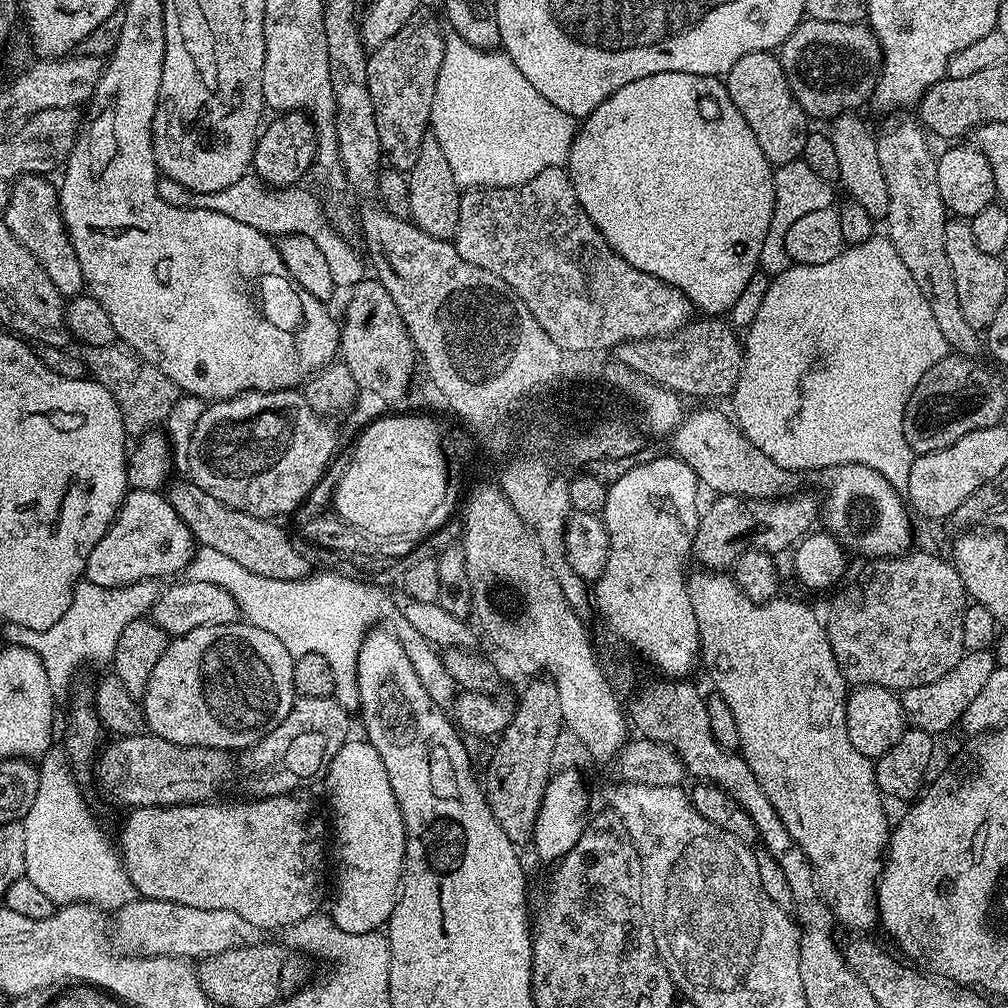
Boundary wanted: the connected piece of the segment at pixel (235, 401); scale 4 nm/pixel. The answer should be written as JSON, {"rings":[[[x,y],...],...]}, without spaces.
{"rings":[[[283,388],[273,392],[242,392],[229,400],[217,400],[204,409],[198,426],[190,438],[187,475],[193,484],[202,486],[206,494],[214,494],[218,502],[252,516],[280,518],[283,512],[295,513],[302,501],[314,490],[337,451],[336,432],[329,421],[321,417],[306,402],[303,391]]]}

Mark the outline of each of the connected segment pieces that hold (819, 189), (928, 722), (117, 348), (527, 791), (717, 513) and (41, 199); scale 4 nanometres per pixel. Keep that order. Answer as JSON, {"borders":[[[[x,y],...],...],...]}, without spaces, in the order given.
{"borders":[[[[804,159],[794,162],[786,162],[775,169],[772,181],[774,182],[774,214],[770,218],[770,230],[766,234],[766,242],[762,242],[762,254],[760,255],[759,271],[768,272],[769,277],[777,276],[786,271],[790,266],[786,254],[786,230],[803,218],[805,214],[811,214],[814,210],[826,210],[833,207],[833,185],[827,180],[818,178],[810,166],[806,166]]],[[[965,651],[963,658],[942,678],[934,682],[926,682],[926,686],[913,686],[903,689],[900,696],[900,706],[905,717],[910,721],[911,727],[921,728],[933,734],[944,732],[947,728],[956,728],[960,719],[964,717],[966,706],[974,702],[974,697],[986,686],[990,674],[998,667],[996,657],[991,651],[969,652]]],[[[123,342],[97,348],[85,347],[83,351],[82,359],[91,379],[114,398],[116,410],[122,414],[124,430],[129,437],[139,437],[145,430],[155,429],[167,421],[178,389],[174,381],[158,370],[158,366],[146,362],[129,344]]],[[[532,678],[524,688],[524,694],[520,698],[520,705],[515,705],[512,720],[504,727],[495,741],[496,749],[488,760],[488,769],[482,772],[482,787],[484,796],[488,800],[490,810],[506,830],[506,838],[517,846],[531,845],[534,826],[538,822],[538,810],[544,801],[546,786],[551,782],[554,775],[552,763],[556,760],[556,743],[560,740],[560,731],[565,731],[566,725],[562,718],[562,698],[558,698],[558,686],[550,678]]],[[[800,492],[797,496],[788,496],[789,494],[781,495],[779,498],[773,498],[771,500],[759,500],[758,498],[750,498],[749,496],[716,496],[713,499],[713,504],[709,506],[709,508],[705,507],[703,509],[700,525],[698,526],[698,530],[696,531],[696,537],[694,538],[694,542],[692,543],[692,551],[694,553],[694,560],[697,560],[697,565],[703,566],[708,570],[728,570],[735,565],[736,561],[739,560],[740,555],[743,552],[751,552],[753,550],[757,552],[771,552],[773,554],[779,554],[779,552],[784,552],[791,549],[793,546],[800,543],[801,540],[804,539],[805,536],[809,535],[813,531],[814,525],[812,523],[817,523],[818,517],[822,512],[822,504],[819,499],[816,500],[811,496],[808,492]]],[[[43,175],[19,177],[11,185],[12,193],[8,199],[6,210],[2,213],[2,219],[6,226],[13,232],[14,238],[18,240],[37,259],[45,270],[46,275],[57,290],[64,298],[79,296],[85,291],[84,275],[82,274],[82,266],[78,262],[78,254],[74,254],[74,246],[70,242],[68,232],[64,229],[64,219],[60,213],[60,198],[58,188],[55,183],[51,184],[51,179],[45,178]]]]}

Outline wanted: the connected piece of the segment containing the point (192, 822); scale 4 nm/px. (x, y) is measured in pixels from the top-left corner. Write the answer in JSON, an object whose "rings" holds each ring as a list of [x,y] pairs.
{"rings":[[[264,798],[264,799],[261,799],[261,800],[260,800],[260,801],[259,801],[259,802],[252,802],[252,803],[256,803],[256,804],[212,804],[212,803],[216,803],[216,802],[205,802],[205,803],[190,803],[190,804],[174,804],[174,805],[170,805],[170,806],[168,806],[168,807],[133,807],[133,808],[132,808],[132,809],[131,809],[131,811],[129,811],[129,812],[128,812],[128,814],[129,814],[129,816],[128,816],[128,817],[126,817],[126,818],[125,818],[125,820],[124,820],[124,825],[122,825],[122,826],[121,826],[121,828],[120,828],[120,844],[119,844],[119,842],[118,842],[118,856],[119,856],[119,859],[120,859],[120,860],[121,860],[121,861],[122,861],[122,866],[123,866],[123,867],[124,867],[124,869],[125,869],[125,870],[126,870],[126,874],[127,874],[127,875],[128,875],[128,877],[129,877],[129,878],[130,878],[130,882],[131,882],[131,883],[132,883],[132,884],[133,884],[133,885],[134,885],[134,887],[136,887],[136,890],[137,890],[137,893],[139,893],[139,895],[140,895],[140,896],[141,896],[141,897],[143,897],[143,899],[146,899],[146,900],[165,900],[165,901],[166,901],[166,902],[178,902],[178,903],[179,903],[179,904],[181,904],[181,905],[182,905],[182,906],[198,906],[198,910],[234,910],[234,914],[238,914],[238,915],[239,915],[239,916],[240,916],[240,917],[242,917],[242,918],[246,918],[246,922],[250,922],[250,923],[251,923],[251,924],[252,924],[252,925],[254,925],[254,927],[255,927],[255,928],[256,928],[256,929],[258,929],[258,930],[264,930],[264,928],[284,928],[284,930],[288,930],[288,929],[291,929],[291,927],[292,927],[292,925],[294,925],[294,924],[297,924],[297,923],[298,923],[298,921],[300,921],[300,920],[304,920],[304,919],[305,919],[305,918],[307,918],[307,916],[315,916],[315,915],[317,915],[317,913],[319,913],[319,912],[320,912],[320,911],[321,911],[321,908],[320,908],[320,903],[322,903],[322,902],[323,902],[323,900],[324,900],[324,887],[326,887],[326,886],[327,886],[327,884],[328,884],[328,887],[329,887],[329,884],[330,884],[330,868],[329,868],[329,872],[328,872],[328,856],[329,856],[329,860],[330,860],[330,852],[329,852],[329,849],[328,849],[328,852],[327,852],[327,850],[326,850],[326,849],[324,849],[324,847],[326,847],[326,846],[327,846],[327,844],[328,844],[328,847],[329,847],[329,844],[330,844],[330,828],[329,828],[329,825],[328,825],[328,828],[327,828],[327,826],[326,826],[326,825],[324,825],[324,820],[323,820],[323,818],[322,818],[322,817],[320,817],[320,816],[319,816],[319,814],[318,814],[318,813],[316,813],[316,812],[315,812],[315,810],[314,810],[314,809],[312,809],[312,808],[311,808],[311,806],[310,806],[310,805],[308,805],[308,804],[303,804],[303,802],[302,802],[302,801],[300,801],[300,800],[292,800],[292,799],[296,799],[296,798]]]}

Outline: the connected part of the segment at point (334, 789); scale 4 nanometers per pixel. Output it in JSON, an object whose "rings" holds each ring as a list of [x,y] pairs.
{"rings":[[[349,738],[334,754],[326,773],[328,780],[328,800],[332,803],[334,824],[334,856],[340,859],[340,869],[334,872],[334,888],[336,897],[332,900],[330,915],[338,930],[346,934],[366,934],[383,929],[387,925],[390,914],[394,910],[400,881],[404,875],[404,823],[398,802],[394,798],[394,790],[390,790],[390,774],[386,774],[386,766],[367,739]]]}

